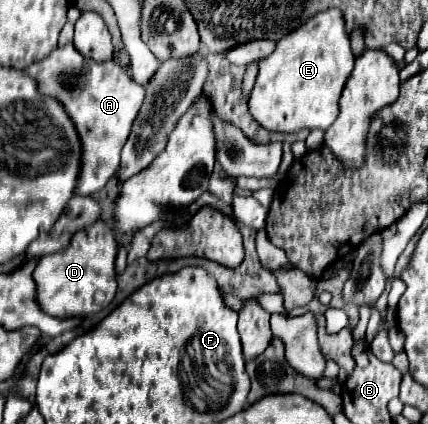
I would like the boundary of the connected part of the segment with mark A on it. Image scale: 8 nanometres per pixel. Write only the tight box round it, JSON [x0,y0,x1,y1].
[27,43,143,195]

